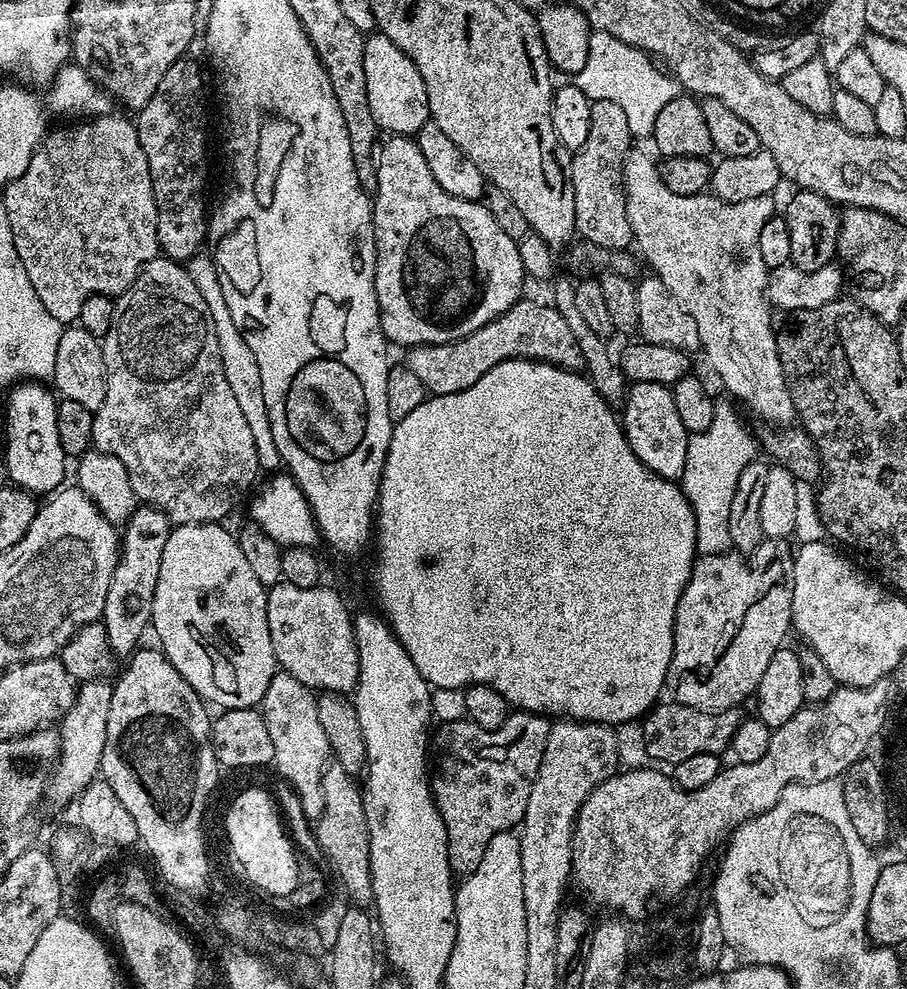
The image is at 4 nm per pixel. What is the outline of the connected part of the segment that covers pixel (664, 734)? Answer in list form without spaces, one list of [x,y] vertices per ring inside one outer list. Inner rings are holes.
[[[660,702],[643,717],[644,748],[652,760],[661,760],[664,766],[683,762],[694,754],[724,754],[729,751],[735,732],[742,721],[739,707],[724,712],[682,706],[675,702]]]

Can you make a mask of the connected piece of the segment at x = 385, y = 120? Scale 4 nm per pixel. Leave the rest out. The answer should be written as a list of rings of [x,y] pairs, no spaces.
[[[378,30],[365,35],[362,66],[366,70],[366,102],[370,102],[377,129],[388,136],[415,137],[430,122],[430,98],[426,98],[426,82],[422,82],[418,66]]]

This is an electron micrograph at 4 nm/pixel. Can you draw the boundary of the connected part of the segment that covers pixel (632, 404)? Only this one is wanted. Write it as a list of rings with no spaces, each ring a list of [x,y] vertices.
[[[635,382],[627,389],[622,403],[622,427],[630,450],[654,474],[679,481],[686,466],[686,446],[689,432],[678,418],[671,387],[654,382]]]

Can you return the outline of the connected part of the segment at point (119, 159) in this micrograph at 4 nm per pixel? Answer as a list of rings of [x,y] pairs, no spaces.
[[[109,114],[107,116],[93,116],[91,118],[81,119],[81,124],[72,124],[69,128],[53,127],[51,131],[45,135],[44,139],[36,147],[36,152],[30,158],[30,166],[26,166],[26,170],[14,182],[10,182],[2,189],[2,202],[6,206],[6,214],[10,218],[10,230],[14,234],[14,246],[18,250],[18,258],[22,258],[22,266],[26,266],[26,278],[30,278],[30,286],[34,286],[34,294],[38,294],[38,298],[42,302],[42,306],[46,306],[46,311],[58,318],[61,326],[71,325],[73,322],[79,321],[80,311],[82,310],[82,302],[86,302],[86,298],[91,296],[110,296],[117,297],[120,293],[125,292],[127,288],[136,281],[136,276],[144,268],[146,262],[150,262],[160,252],[160,243],[158,242],[158,210],[154,202],[154,186],[150,182],[150,166],[146,163],[146,150],[142,150],[142,142],[138,142],[138,130],[135,123],[131,119],[128,120],[124,116],[116,116],[117,114]]]

